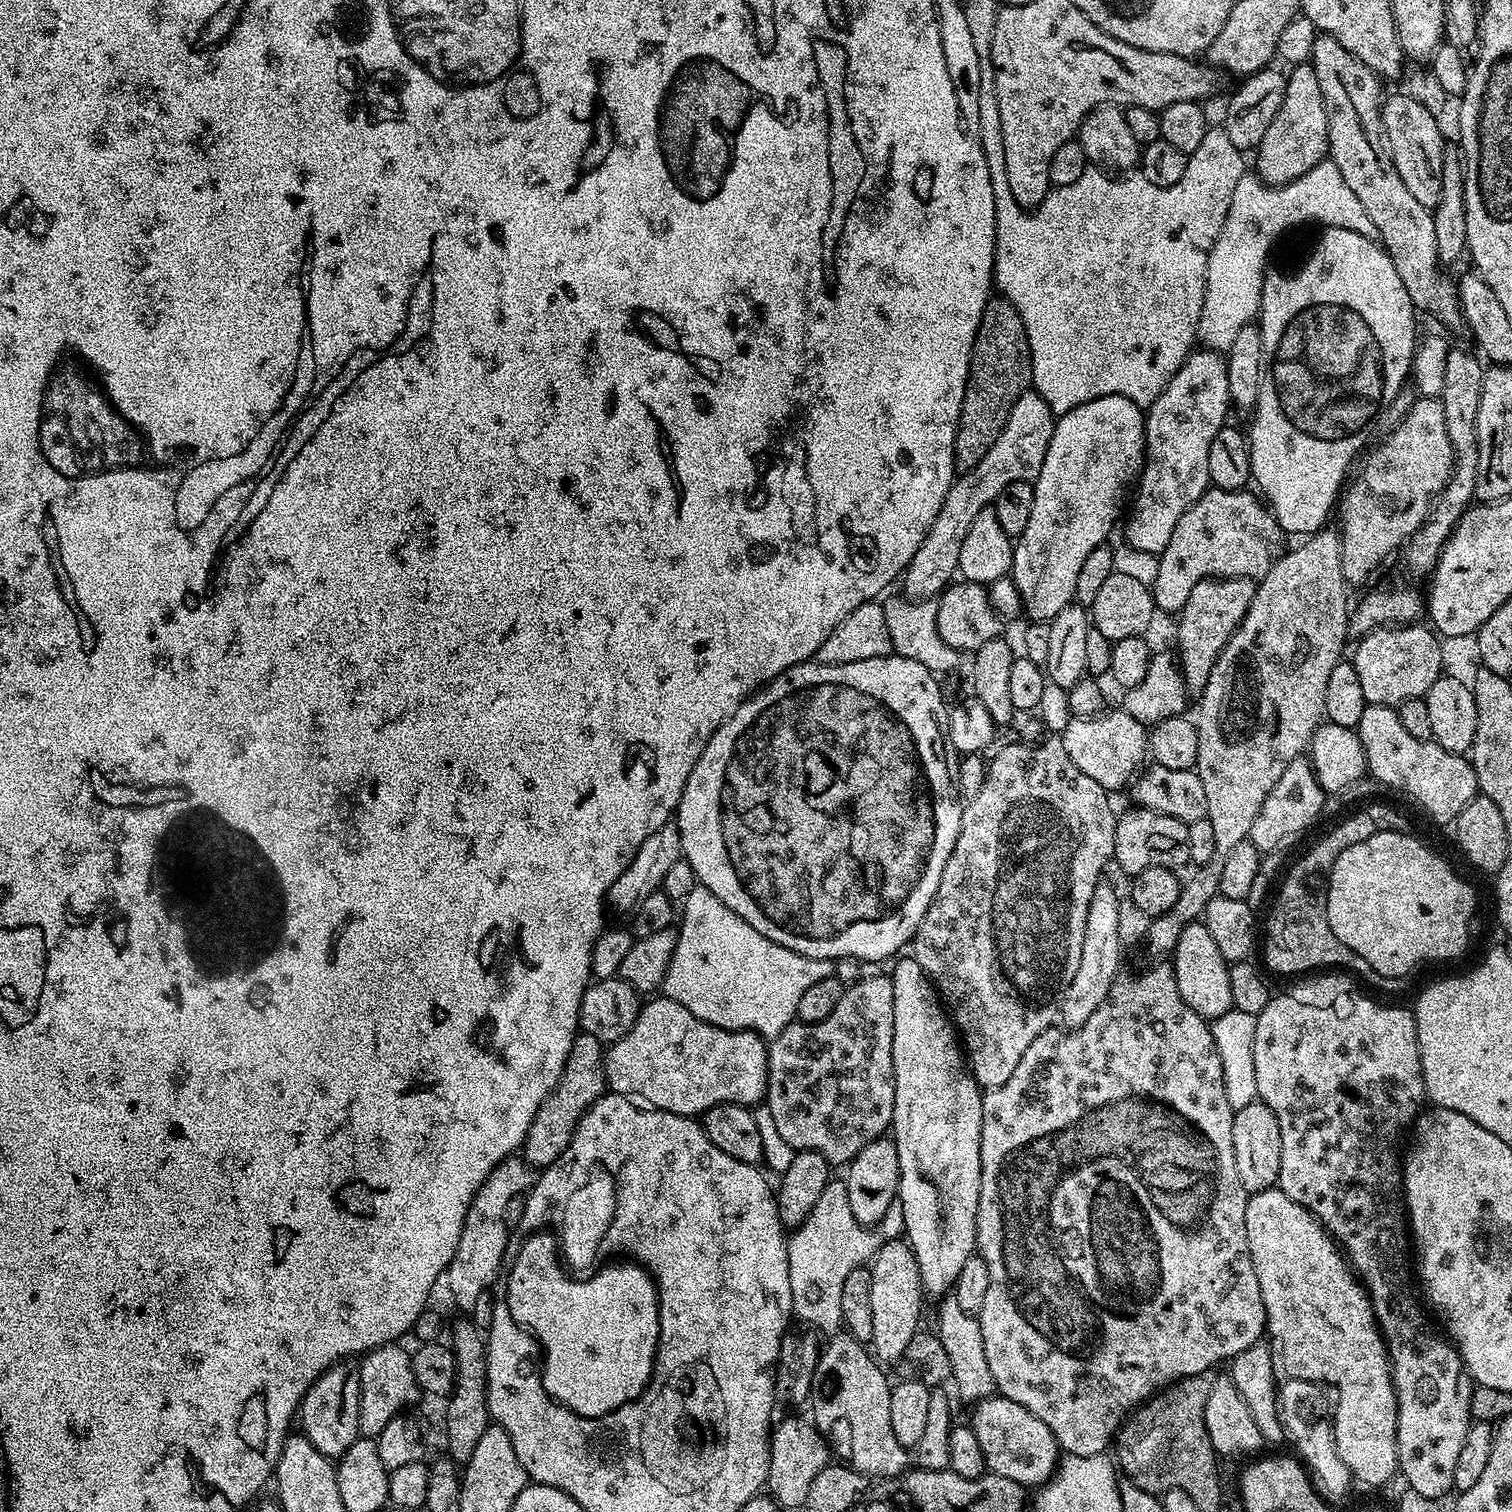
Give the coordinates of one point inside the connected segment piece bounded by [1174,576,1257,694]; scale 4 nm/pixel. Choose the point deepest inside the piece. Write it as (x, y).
(1216, 606)

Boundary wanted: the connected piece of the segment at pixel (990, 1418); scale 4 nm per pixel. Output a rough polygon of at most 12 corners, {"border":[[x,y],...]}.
{"border":[[999,1394],[975,1401],[970,1427],[987,1471],[1049,1480],[1054,1434]]}

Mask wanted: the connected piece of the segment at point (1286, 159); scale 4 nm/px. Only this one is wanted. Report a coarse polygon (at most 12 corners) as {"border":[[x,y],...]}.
{"border":[[1311,63],[1287,73],[1282,106],[1254,149],[1273,186],[1328,156]]}

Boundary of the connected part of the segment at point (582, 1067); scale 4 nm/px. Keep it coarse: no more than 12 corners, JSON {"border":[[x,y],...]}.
{"border":[[578,1034],[522,1145],[536,1170],[605,1092],[602,1045]]}

